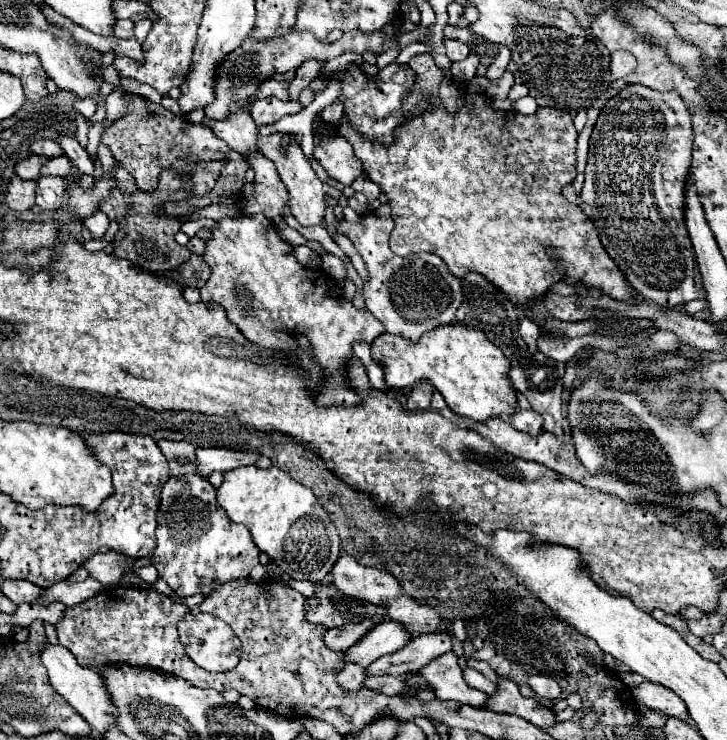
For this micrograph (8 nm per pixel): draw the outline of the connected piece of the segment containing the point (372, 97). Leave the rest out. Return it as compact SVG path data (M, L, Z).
M391 63L381 69L377 75L367 75L359 65L349 65L347 71L337 71L335 77L327 77L327 81L341 81L341 95L337 97L343 103L343 115L347 117L349 125L353 125L363 139L377 141L389 147L395 141L395 129L405 123L407 115L403 113L401 105L403 99L411 93L415 73L405 63Z

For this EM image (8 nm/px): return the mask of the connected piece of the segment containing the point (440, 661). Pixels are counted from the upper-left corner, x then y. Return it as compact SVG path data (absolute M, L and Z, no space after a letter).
M453 651L437 657L429 665L425 665L419 673L433 685L437 699L465 703L477 709L485 707L487 693L481 693L465 683L463 671L457 665L457 657Z

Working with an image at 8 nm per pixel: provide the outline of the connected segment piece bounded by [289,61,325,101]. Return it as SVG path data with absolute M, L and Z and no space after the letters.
M305 61L301 69L295 69L295 79L289 83L289 101L297 101L299 93L309 87L309 83L321 73L325 61Z

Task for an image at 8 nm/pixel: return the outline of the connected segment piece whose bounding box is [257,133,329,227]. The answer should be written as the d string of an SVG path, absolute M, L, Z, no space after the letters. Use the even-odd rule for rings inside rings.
M275 133L275 135L269 135L265 137L265 143L257 143L259 151L265 153L265 157L269 157L275 167L277 167L277 173L281 177L281 181L285 183L287 187L287 193L289 193L289 209L291 213L295 215L295 219L303 225L303 227L311 227L311 225L321 225L323 221L323 215L325 215L325 193L329 191L329 187L325 187L325 183L315 175L311 163L305 159L301 147L295 145L295 141L291 139L291 145L289 145L289 151L283 155L281 153L281 133Z

